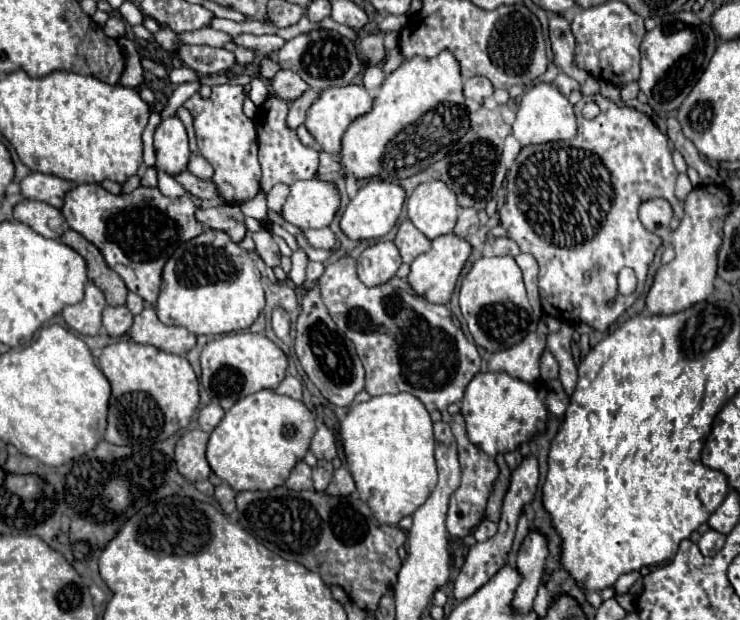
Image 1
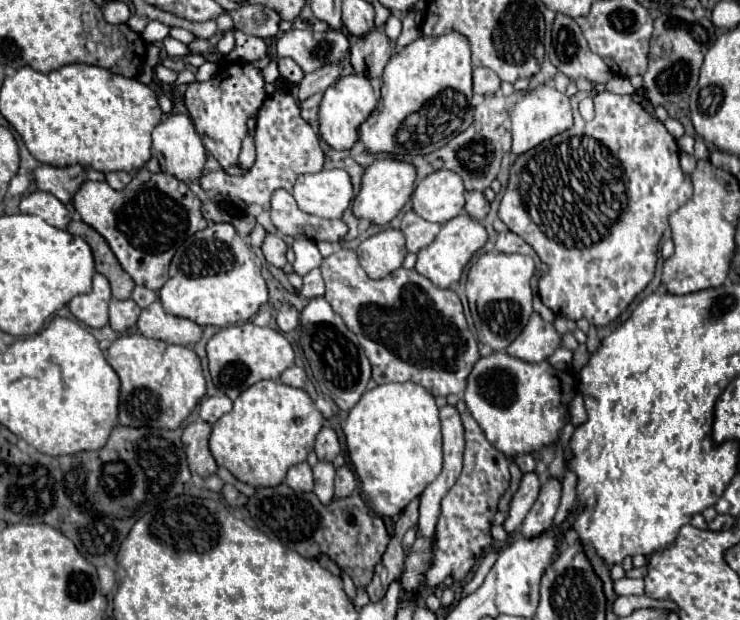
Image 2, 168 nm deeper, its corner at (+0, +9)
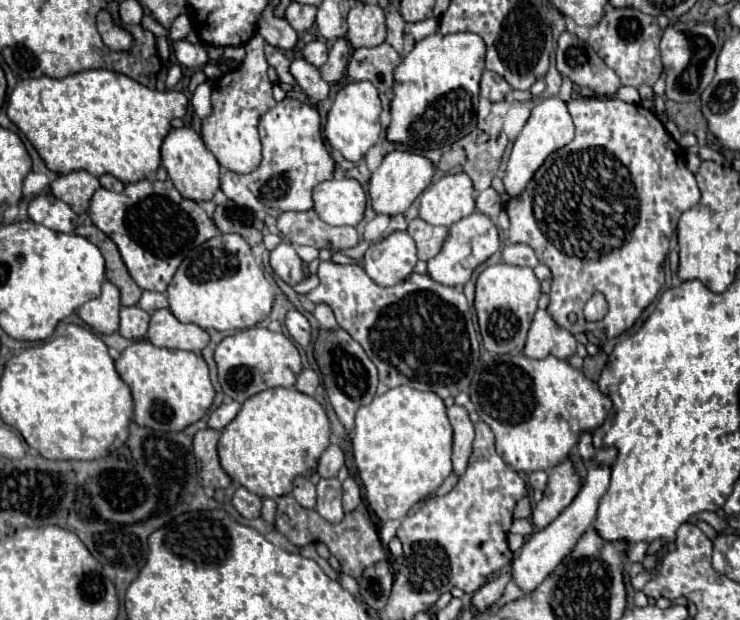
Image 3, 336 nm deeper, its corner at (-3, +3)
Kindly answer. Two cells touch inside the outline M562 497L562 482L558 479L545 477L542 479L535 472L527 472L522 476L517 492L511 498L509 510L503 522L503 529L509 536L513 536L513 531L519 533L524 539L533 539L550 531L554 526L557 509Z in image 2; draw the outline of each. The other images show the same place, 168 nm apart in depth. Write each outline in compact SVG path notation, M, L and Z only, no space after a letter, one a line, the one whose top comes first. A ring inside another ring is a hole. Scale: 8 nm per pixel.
M527 472L522 476L517 492L511 498L509 510L503 522L503 529L509 536L513 536L513 531L519 533L525 516L535 504L535 500L539 496L543 479L535 472Z
M545 477L535 504L525 516L519 535L524 539L533 539L550 531L554 526L557 509L562 497L562 482Z

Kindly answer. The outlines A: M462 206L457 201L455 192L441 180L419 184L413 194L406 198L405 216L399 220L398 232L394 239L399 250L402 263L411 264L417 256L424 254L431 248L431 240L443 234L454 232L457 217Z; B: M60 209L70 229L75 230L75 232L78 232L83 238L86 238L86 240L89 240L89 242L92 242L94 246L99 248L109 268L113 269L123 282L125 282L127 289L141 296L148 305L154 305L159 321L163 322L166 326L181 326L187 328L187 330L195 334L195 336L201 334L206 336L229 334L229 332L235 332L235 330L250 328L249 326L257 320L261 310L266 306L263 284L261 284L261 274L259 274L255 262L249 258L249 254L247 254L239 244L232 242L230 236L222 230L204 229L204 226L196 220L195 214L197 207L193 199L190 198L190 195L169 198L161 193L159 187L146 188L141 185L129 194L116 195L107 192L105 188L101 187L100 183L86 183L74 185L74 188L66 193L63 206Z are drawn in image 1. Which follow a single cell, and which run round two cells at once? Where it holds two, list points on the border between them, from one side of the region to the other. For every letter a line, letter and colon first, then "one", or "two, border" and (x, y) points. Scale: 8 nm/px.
A: two, border (406, 216), (418, 228), (430, 240)
B: two, border (204, 229), (199, 235), (182, 242), (168, 257), (162, 267), (158, 295), (153, 304)

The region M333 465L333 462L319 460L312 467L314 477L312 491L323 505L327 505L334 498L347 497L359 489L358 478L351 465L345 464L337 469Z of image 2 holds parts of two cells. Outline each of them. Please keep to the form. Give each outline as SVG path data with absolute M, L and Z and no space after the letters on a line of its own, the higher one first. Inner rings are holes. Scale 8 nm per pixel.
M321 461L312 467L314 477L314 489L312 491L318 496L323 505L327 505L334 499L334 478L336 467L333 462Z
M349 464L338 467L334 478L334 498L347 497L357 489L359 482L353 467Z

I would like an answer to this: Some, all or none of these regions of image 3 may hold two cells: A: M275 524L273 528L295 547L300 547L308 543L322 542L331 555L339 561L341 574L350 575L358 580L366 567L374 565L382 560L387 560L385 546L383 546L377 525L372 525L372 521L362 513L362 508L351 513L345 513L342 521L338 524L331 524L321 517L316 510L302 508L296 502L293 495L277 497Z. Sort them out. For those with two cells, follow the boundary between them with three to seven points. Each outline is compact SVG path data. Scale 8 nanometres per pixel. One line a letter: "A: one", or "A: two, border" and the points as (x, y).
A: one

